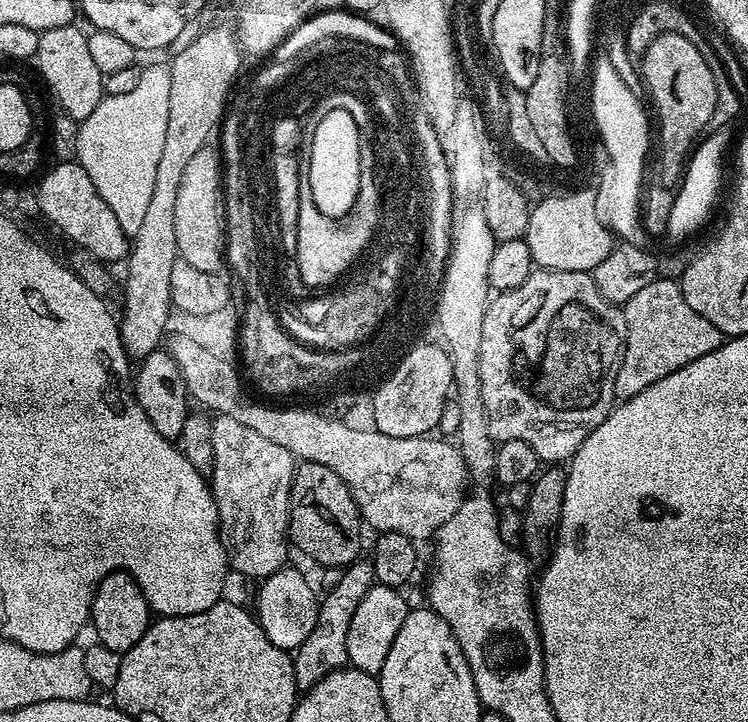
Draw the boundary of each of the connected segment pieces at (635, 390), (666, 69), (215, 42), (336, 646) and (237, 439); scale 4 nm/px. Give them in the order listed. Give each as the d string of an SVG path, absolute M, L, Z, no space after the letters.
M657 278L650 282L650 286L642 286L634 298L630 298L622 305L624 317L626 318L626 346L624 347L624 359L620 361L618 378L614 382L614 390L621 401L626 401L634 394L642 394L646 386L654 386L658 378L666 378L666 374L674 374L682 366L694 362L694 358L702 358L702 354L710 354L710 350L718 350L718 346L723 344L726 337L724 333L710 322L710 318L702 318L698 310L686 302L682 294L679 283L675 279L664 280Z
M662 33L645 50L642 61L643 83L647 94L649 92L652 95L652 104L656 107L657 118L660 119L658 146L678 146L680 150L691 153L694 141L708 128L713 113L715 75L710 72L710 67L694 43L678 33Z
M231 27L212 28L209 32L193 35L190 46L182 50L182 54L170 60L170 118L166 118L166 142L162 146L162 154L158 157L158 171L154 174L154 191L150 198L146 215L138 234L131 237L126 257L128 277L124 280L124 313L119 313L120 338L124 351L132 358L143 358L157 351L165 339L166 318L172 306L170 298L170 274L174 262L180 259L178 237L174 230L174 209L178 203L178 182L182 182L182 173L186 165L192 161L194 154L202 150L211 140L216 123L221 123L229 103L228 87L236 80L240 72L240 56L242 49Z
M357 558L344 568L338 586L327 589L319 601L318 618L314 622L314 630L304 636L299 648L292 656L296 687L300 690L313 688L326 674L345 667L348 664L346 654L346 634L350 631L350 618L354 618L354 610L358 610L358 602L366 598L366 594L376 583L374 566L371 559Z
M216 416L212 421L212 442L213 442L213 466L210 473L210 491L212 500L216 503L216 518L218 521L218 535L220 541L224 543L224 551L228 553L228 562L233 573L241 572L244 576L257 576L263 578L280 571L285 567L288 556L288 548L290 552L290 537L288 534L288 510L290 507L290 497L292 494L292 478L296 474L298 461L296 457L290 454L290 450L282 450L282 446L276 445L275 442L262 438L262 434L258 434L254 430L250 430L250 426L242 426L242 422L237 422L235 418L226 418L225 416Z

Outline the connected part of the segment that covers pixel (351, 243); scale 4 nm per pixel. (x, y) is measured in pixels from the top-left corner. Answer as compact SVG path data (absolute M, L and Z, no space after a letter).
M301 175L299 190L299 216L298 234L294 241L296 255L294 257L298 270L301 272L301 280L309 289L327 289L337 283L336 272L346 269L353 257L360 252L361 245L368 238L368 229L372 228L372 192L368 192L368 184L364 184L364 192L358 190L358 198L354 202L357 216L353 221L345 221L342 218L333 218L322 214L318 206L314 206L314 194L310 194L310 178Z

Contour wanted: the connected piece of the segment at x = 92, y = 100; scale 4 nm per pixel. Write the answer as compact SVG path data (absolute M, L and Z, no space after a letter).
M70 23L40 33L34 65L48 83L53 98L60 103L59 111L79 122L94 114L94 106L104 99L105 77L91 58L88 32L76 27L75 23Z

